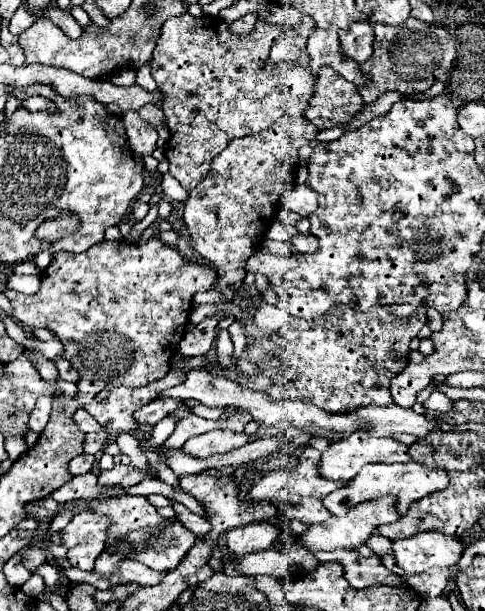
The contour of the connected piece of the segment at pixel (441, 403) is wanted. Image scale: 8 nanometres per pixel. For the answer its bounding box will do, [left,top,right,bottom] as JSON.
[423,393,451,411]

